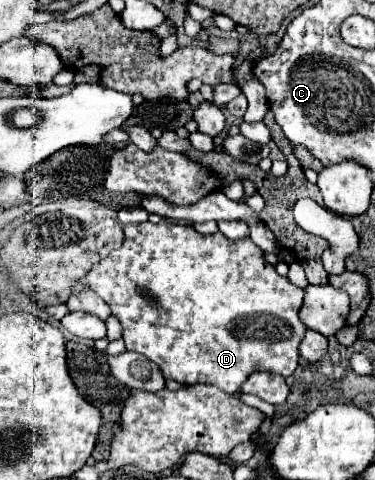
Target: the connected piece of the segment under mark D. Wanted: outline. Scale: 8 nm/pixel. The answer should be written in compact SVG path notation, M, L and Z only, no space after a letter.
M162 218L158 224L152 222L142 222L142 224L126 224L124 226L124 244L110 252L102 262L98 262L90 274L82 280L78 280L78 284L74 286L74 294L76 290L80 290L86 282L104 298L104 302L110 306L112 314L118 316L120 324L122 324L122 338L126 342L126 348L132 352L138 352L142 356L146 356L150 362L154 362L166 380L176 380L180 384L192 386L192 384L214 384L220 390L228 392L228 394L236 394L240 392L240 386L244 384L244 380L256 372L256 370L266 370L266 372L274 372L280 376L290 376L294 374L294 370L298 368L298 360L300 360L300 342L306 334L306 326L300 320L300 308L304 304L304 290L290 284L288 278L278 276L278 272L274 270L274 266L264 262L264 254L262 250L258 250L258 246L254 246L254 242L250 238L246 240L228 240L224 238L220 232L216 234L198 234L192 226L182 226L182 224L172 224L170 220Z

